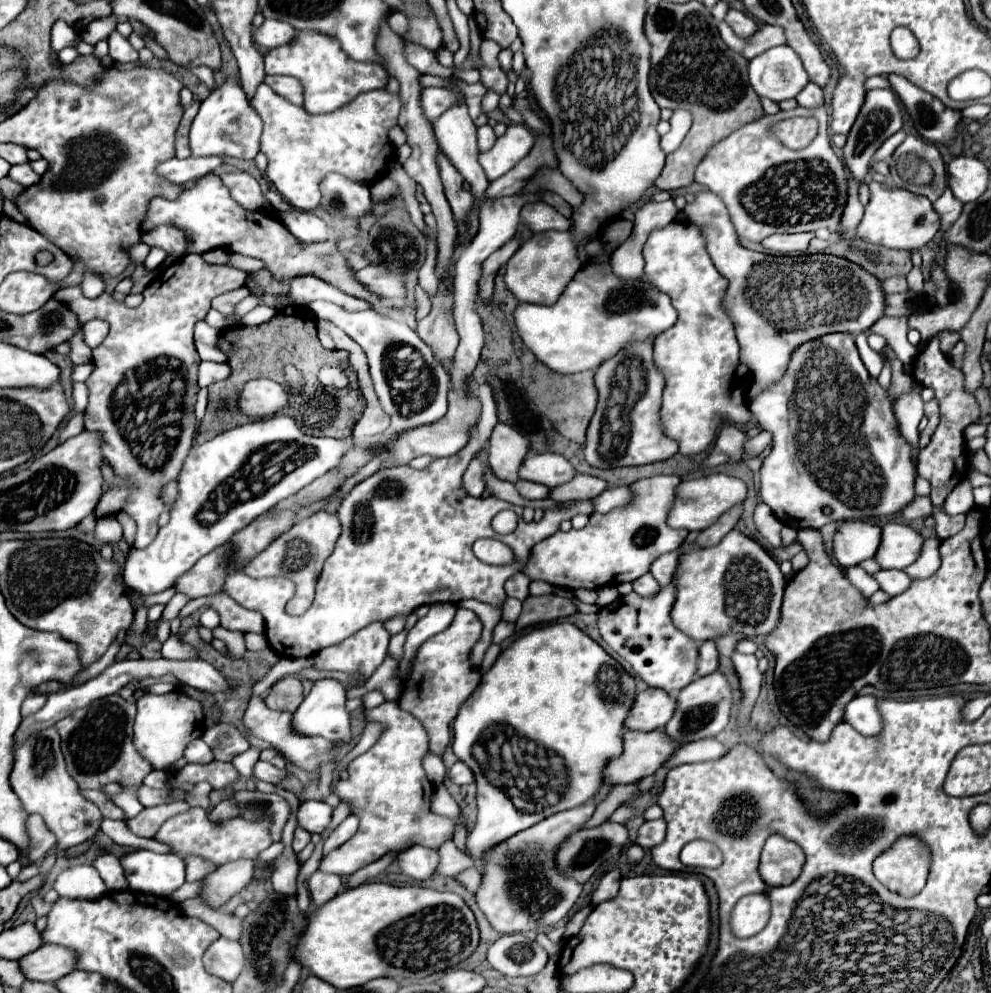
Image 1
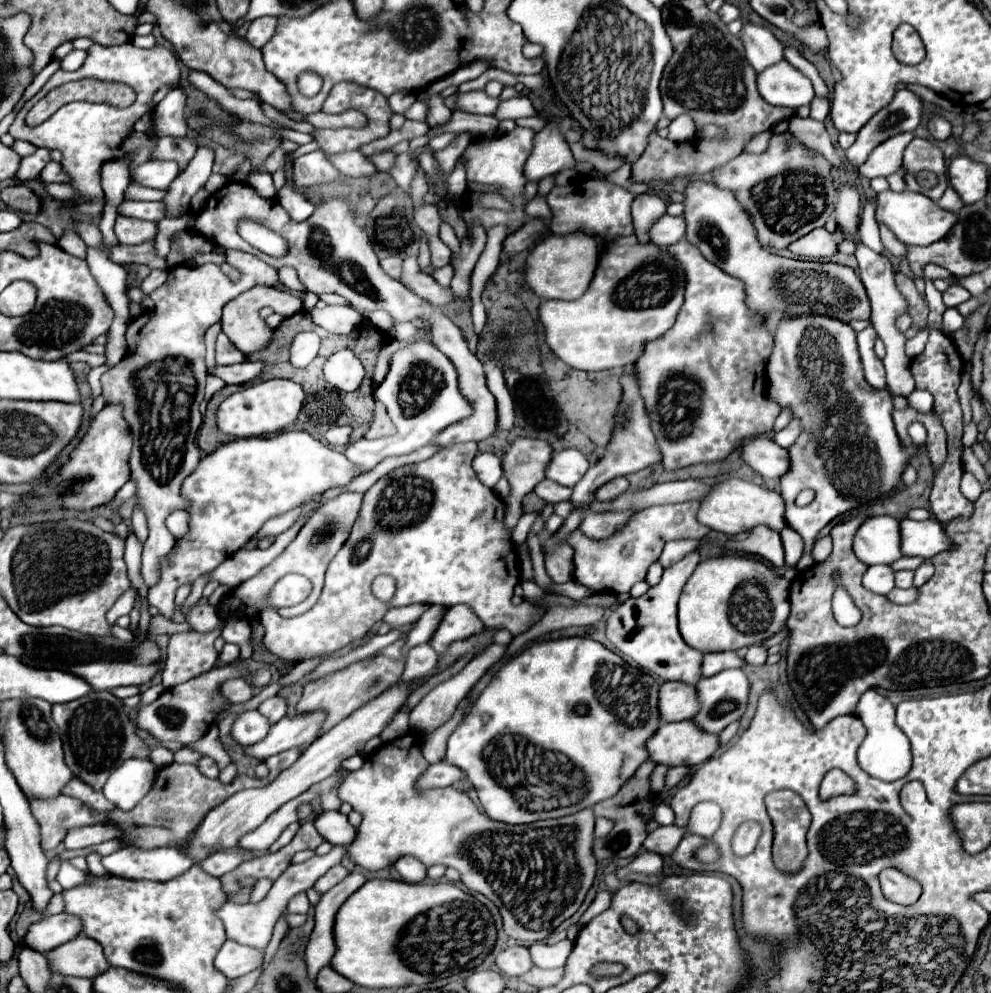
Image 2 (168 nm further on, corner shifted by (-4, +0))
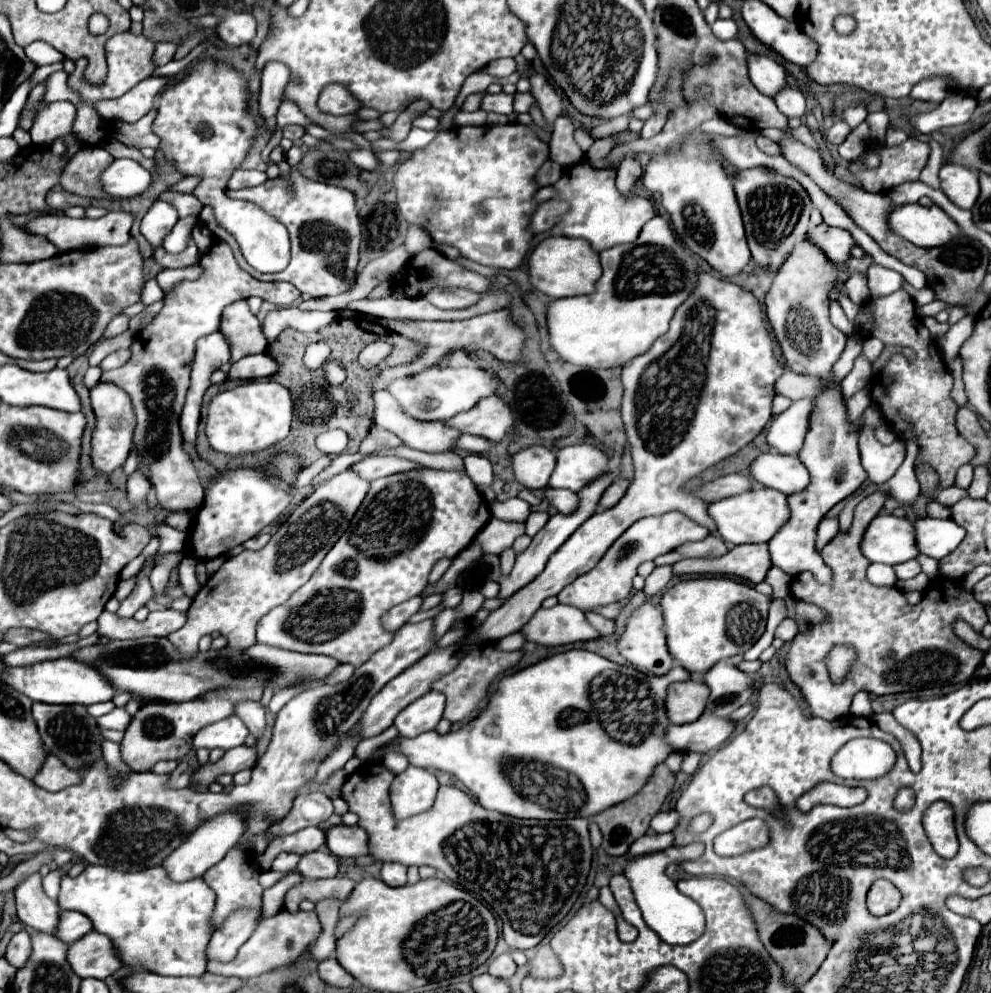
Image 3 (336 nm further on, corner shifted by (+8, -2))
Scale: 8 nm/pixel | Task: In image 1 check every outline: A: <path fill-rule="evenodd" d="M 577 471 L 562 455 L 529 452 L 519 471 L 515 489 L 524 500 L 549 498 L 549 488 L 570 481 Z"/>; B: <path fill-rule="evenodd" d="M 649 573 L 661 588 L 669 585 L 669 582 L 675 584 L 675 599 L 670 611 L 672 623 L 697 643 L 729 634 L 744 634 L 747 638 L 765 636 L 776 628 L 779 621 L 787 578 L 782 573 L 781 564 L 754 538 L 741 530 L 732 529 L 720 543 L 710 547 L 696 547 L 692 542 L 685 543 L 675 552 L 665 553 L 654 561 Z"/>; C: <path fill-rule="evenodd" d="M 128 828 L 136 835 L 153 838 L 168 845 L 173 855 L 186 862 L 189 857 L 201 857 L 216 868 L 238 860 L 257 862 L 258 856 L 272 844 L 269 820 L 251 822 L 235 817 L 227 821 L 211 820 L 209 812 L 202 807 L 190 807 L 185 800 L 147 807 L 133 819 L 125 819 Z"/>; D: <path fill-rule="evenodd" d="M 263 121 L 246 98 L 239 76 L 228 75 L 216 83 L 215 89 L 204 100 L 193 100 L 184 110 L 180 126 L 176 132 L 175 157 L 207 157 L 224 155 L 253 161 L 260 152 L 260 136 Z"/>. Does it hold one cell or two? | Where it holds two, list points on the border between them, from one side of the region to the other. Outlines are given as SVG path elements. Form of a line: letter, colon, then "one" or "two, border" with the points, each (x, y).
A: two, border (519, 480), (530, 480), (549, 487)
B: two, border (681, 548), (675, 571), (672, 574), (673, 581)
C: two, border (189, 807), (182, 812), (170, 816), (157, 829), (153, 838)
D: two, border (201, 100), (189, 128), (188, 142), (191, 156)

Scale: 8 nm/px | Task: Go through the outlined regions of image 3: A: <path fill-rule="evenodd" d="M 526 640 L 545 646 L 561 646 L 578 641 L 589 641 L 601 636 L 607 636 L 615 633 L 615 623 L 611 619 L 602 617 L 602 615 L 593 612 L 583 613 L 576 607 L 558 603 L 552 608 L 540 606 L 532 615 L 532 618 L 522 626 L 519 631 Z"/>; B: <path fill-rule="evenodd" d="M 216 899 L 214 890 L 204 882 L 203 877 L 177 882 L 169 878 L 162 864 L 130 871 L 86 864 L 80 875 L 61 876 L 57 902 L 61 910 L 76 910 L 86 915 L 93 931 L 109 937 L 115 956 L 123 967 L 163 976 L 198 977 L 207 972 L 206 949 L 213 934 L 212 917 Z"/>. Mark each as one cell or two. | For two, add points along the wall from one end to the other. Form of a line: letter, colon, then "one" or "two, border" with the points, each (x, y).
A: two, border (585, 614), (585, 619), (601, 635)
B: one

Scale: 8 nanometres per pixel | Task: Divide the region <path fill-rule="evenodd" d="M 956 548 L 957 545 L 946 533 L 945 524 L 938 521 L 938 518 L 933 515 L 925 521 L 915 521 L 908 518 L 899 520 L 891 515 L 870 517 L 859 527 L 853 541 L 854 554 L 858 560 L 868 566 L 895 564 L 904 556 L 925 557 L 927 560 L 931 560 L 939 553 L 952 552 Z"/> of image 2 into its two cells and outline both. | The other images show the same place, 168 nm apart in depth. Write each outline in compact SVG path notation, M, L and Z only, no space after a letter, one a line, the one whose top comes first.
M891 515L870 517L859 527L853 541L857 559L865 565L891 565L904 557L901 520Z
M931 515L925 521L901 519L902 548L904 556L925 557L931 560L943 552L952 552L957 548L947 535L945 524Z

